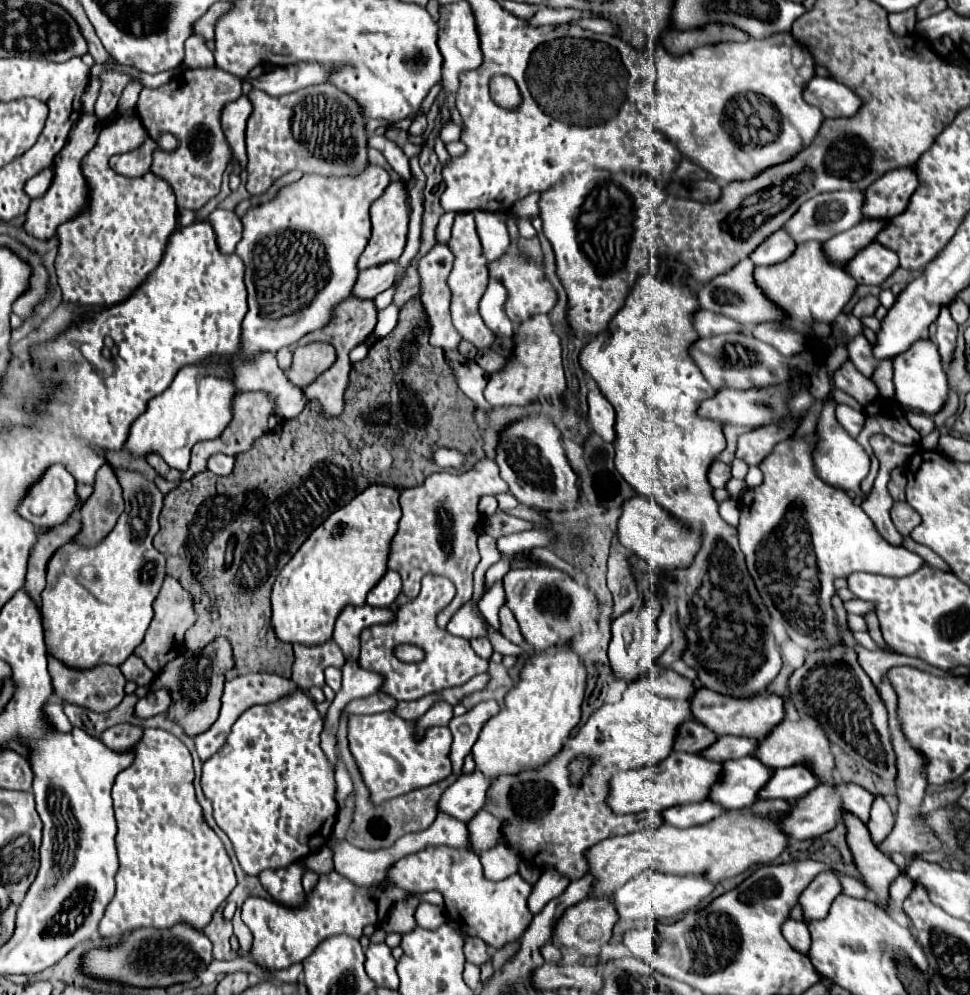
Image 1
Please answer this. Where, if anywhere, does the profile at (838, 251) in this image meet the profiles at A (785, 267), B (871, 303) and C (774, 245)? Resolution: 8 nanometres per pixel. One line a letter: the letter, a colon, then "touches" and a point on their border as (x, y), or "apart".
A: touches (831, 257)
B: apart
C: apart

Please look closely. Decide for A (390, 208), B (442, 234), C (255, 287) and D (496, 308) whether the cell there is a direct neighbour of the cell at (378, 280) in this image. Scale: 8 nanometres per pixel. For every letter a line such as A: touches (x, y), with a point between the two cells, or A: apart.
A: touches (378, 264)
B: apart
C: touches (355, 282)
D: apart

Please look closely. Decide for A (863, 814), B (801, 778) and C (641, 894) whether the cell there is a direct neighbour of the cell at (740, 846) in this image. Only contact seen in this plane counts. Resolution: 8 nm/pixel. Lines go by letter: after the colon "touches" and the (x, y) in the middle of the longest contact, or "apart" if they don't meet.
A: touches (783, 819)
B: touches (776, 798)
C: touches (665, 872)

